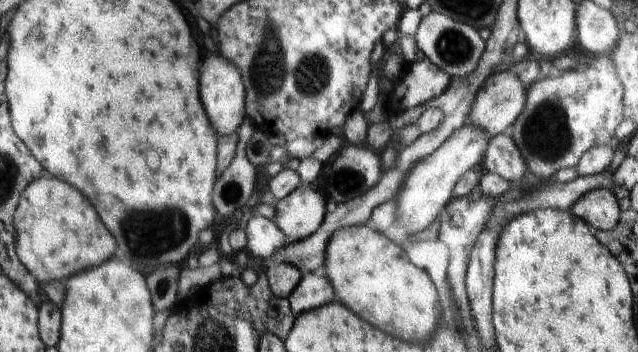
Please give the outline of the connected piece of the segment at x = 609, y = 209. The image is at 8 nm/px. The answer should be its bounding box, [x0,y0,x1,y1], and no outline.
[570,188,620,231]

